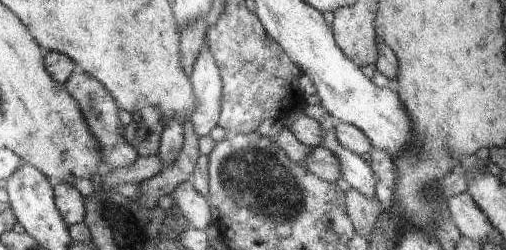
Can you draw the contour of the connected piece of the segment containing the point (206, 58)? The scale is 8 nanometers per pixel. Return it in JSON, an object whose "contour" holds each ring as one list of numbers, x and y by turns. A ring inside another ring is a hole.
{"contour":[[205,45,199,51,193,69,189,73,193,95,195,95,195,111,192,113,191,125,199,137,208,135,217,126,221,109,222,79,209,47]]}

